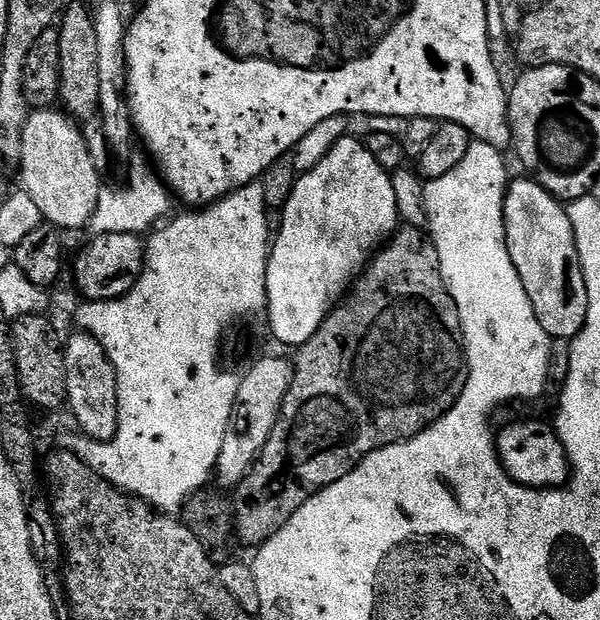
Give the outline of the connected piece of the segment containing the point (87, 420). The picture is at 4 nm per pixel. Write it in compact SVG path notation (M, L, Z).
M74 331L64 341L66 351L66 405L79 425L81 436L92 437L95 441L111 441L118 430L118 380L116 371L104 351L104 347L91 333Z

